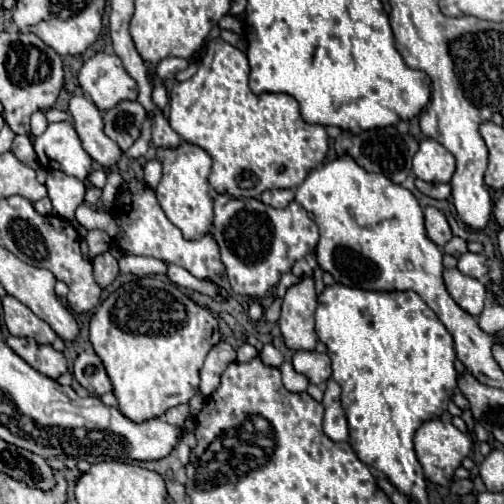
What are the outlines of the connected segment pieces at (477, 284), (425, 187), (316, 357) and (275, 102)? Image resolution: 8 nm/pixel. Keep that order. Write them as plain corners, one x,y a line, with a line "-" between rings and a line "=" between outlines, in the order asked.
444,270
444,282
456,304
478,318
486,300
486,286
480,280
464,276
460,270
=
416,180
416,188
430,196
430,198
436,198
436,200
446,200
450,198
450,184
426,184
422,180
=
296,352
292,358
292,366
298,374
304,374
312,384
322,384
330,378
330,358
328,354
318,352
=
212,38
198,72
186,82
176,82
170,90
168,122
172,130
188,144
200,146
210,154
210,186
218,194
230,194
234,198
260,198
260,194
270,188
296,188
312,168
324,162
328,152
328,136
324,126
306,124
300,116
298,102
290,94
256,96
248,88
248,72
250,66
244,52
230,46
222,38

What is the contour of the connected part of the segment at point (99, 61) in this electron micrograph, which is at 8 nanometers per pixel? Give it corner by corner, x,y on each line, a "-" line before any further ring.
98,52
80,70
78,82
100,110
110,110
118,100
136,100
136,80
124,70
116,54

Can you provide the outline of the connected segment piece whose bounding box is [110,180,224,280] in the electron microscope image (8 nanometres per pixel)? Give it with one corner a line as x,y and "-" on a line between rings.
130,182
122,188
122,192
116,196
114,206
110,208
110,214
114,220
118,220
122,234
116,238
118,246
126,254
136,256
152,256
158,260
168,260
170,264
186,268
192,276
200,280
216,280
220,274
224,274
224,264
220,262
220,252
216,240
206,234
200,240
186,240
182,238
182,232
166,218
164,210
160,208
156,194
150,186
144,182

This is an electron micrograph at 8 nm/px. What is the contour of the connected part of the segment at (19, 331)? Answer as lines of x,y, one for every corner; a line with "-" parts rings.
14,296
2,298
2,310
4,310
4,322
10,334
14,336
32,336
40,344
52,344
56,338
56,332
38,318
28,306
24,306

